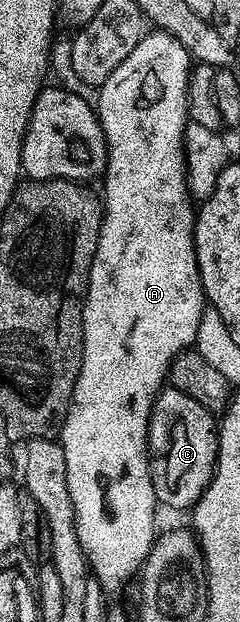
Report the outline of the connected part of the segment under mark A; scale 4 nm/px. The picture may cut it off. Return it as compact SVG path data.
M163 30L149 31L140 39L138 46L134 46L134 50L130 50L130 54L126 58L126 62L122 62L122 66L118 66L118 70L114 70L114 74L110 74L110 78L106 78L106 82L99 85L98 95L94 105L96 115L100 117L100 125L104 131L104 141L108 147L108 161L104 167L104 174L102 177L102 183L104 183L104 196L102 192L100 237L98 238L98 246L96 247L96 253L94 254L94 262L90 266L90 274L88 275L88 292L84 295L84 353L82 354L82 366L80 367L80 373L76 379L74 394L72 395L72 401L70 402L68 413L64 419L64 425L61 426L58 433L58 439L62 446L62 450L66 454L66 486L70 490L70 503L74 506L74 518L76 519L76 529L78 530L78 542L82 542L82 550L88 559L88 567L91 575L98 583L101 584L101 586L103 586L105 592L109 594L115 594L115 592L118 591L119 588L135 574L135 572L137 575L137 573L143 569L144 559L148 557L150 550L152 549L152 543L156 541L158 535L158 527L156 528L156 508L158 509L158 501L154 494L154 482L152 481L150 466L148 465L148 419L152 413L152 407L156 401L156 395L158 395L165 387L166 381L169 379L169 368L171 367L173 360L181 352L187 352L188 349L191 349L193 345L195 345L198 326L202 322L202 318L206 311L204 284L200 280L200 271L196 265L196 238L194 235L196 230L196 218L194 215L194 204L190 199L190 193L188 190L188 167L184 164L184 130L190 123L190 117L188 114L188 78L192 75L193 67L194 61L192 56L186 50L186 46L182 46L182 42L180 42L178 38Z

